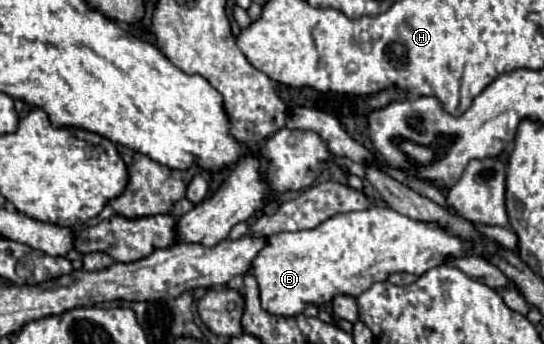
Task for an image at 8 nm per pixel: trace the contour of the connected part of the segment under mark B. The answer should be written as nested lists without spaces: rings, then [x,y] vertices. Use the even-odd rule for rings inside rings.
[[[374,206],[362,212],[348,212],[348,214],[332,216],[312,230],[280,232],[280,234],[268,236],[268,244],[252,262],[250,272],[258,280],[262,308],[270,314],[294,316],[294,314],[300,314],[308,302],[320,306],[320,304],[330,302],[336,294],[348,294],[356,298],[364,290],[368,290],[374,282],[386,280],[388,274],[394,274],[394,272],[410,272],[410,274],[422,276],[426,270],[446,264],[448,258],[462,258],[462,256],[492,258],[500,250],[502,248],[494,238],[466,240],[466,238],[460,238],[458,234],[448,232],[448,228],[440,226],[438,222],[422,222],[422,220],[402,216],[388,206]]]

